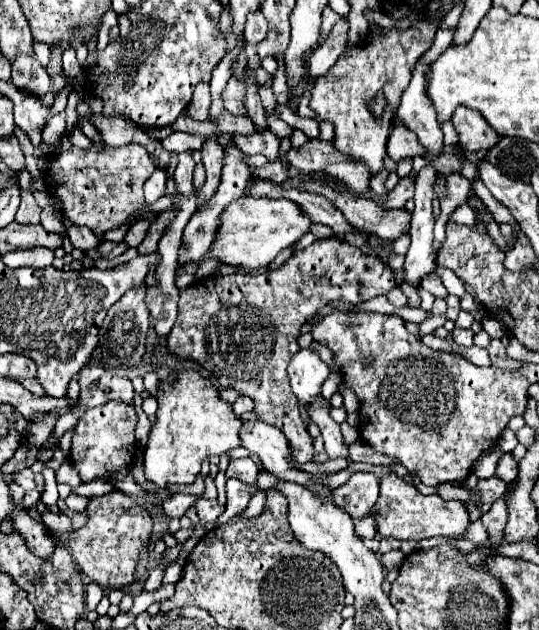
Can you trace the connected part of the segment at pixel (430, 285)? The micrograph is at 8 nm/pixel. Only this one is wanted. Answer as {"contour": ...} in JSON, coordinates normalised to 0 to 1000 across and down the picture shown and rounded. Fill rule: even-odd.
{"contour":[[[809,430],[805,433],[798,433],[798,437],[790,437],[787,443],[783,443],[783,449],[779,449],[790,462],[798,462],[805,471],[820,471],[820,475],[827,475],[831,471],[831,462],[827,462],[827,456],[820,452],[820,446],[816,446],[816,440],[809,437]]]}

